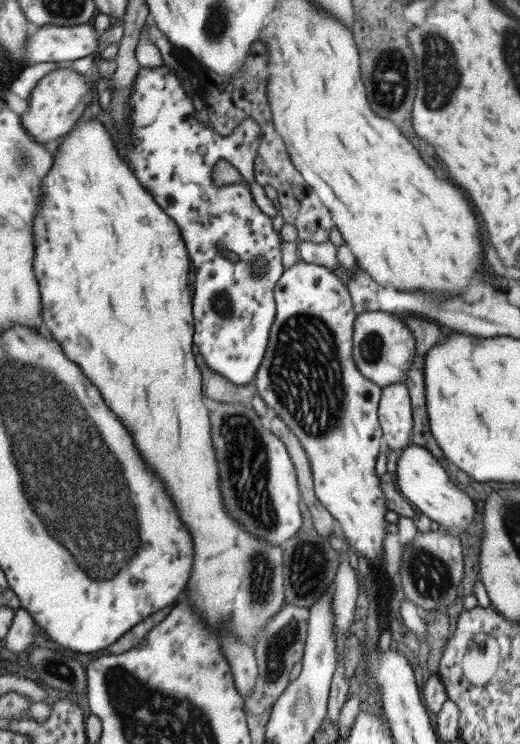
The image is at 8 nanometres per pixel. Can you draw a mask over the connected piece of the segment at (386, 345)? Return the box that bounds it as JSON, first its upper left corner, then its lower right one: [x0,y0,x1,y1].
[352,312,415,388]

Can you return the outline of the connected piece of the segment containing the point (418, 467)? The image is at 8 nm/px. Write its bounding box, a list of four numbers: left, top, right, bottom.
[395,443,476,536]

